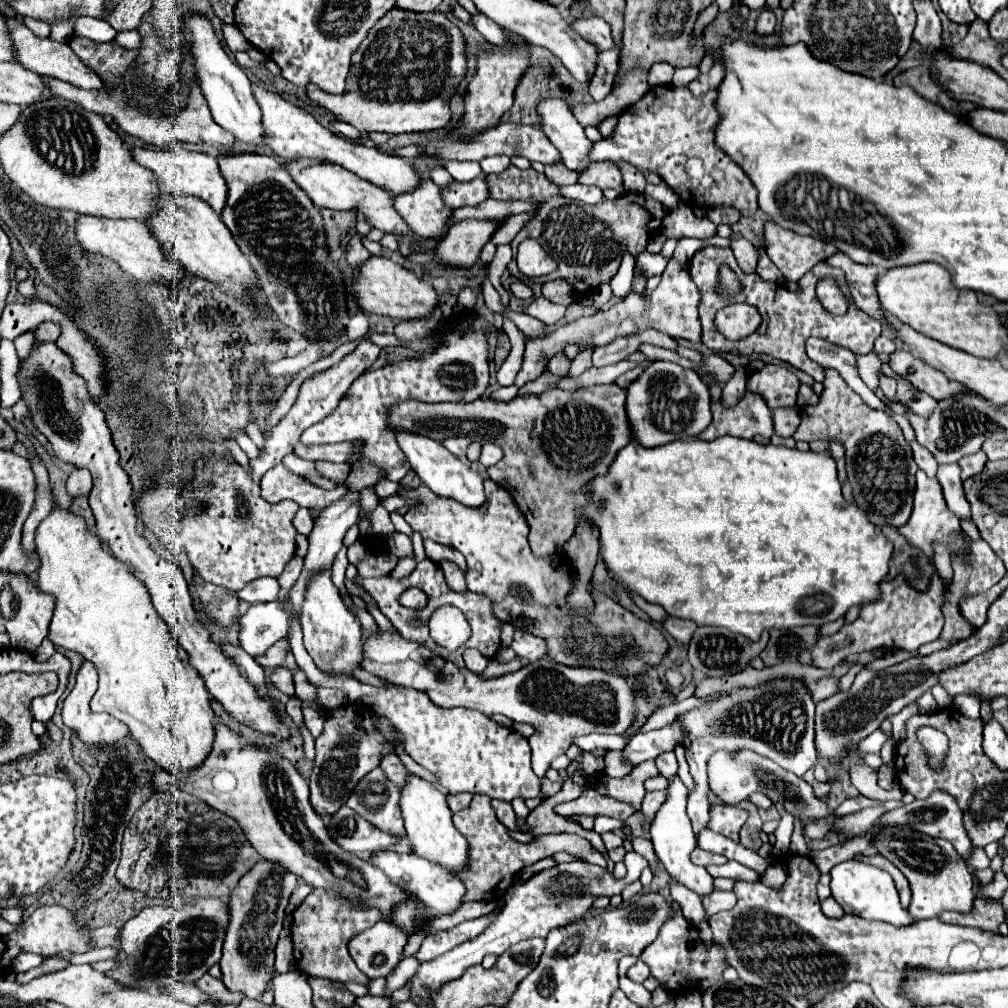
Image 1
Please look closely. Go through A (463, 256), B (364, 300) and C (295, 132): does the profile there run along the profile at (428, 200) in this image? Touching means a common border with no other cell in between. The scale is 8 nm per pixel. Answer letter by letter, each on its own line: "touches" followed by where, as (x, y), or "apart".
A: touches (445, 235)
B: apart
C: touches (409, 192)

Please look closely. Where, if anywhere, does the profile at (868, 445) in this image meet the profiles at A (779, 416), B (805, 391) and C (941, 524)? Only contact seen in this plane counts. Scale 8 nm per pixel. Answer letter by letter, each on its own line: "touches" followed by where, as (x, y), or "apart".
A: touches (799, 422)
B: touches (810, 404)
C: touches (913, 500)

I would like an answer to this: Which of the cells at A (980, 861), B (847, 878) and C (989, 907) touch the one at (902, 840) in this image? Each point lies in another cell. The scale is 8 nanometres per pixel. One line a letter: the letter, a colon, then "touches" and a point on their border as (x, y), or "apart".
A: touches (967, 865)
B: touches (911, 915)
C: touches (959, 911)

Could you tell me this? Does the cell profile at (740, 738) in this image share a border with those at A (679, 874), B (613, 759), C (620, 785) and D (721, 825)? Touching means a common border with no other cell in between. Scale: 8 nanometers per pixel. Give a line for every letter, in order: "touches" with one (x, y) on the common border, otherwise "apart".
A: touches (688, 817)
B: touches (625, 760)
C: touches (644, 761)
D: touches (709, 817)

